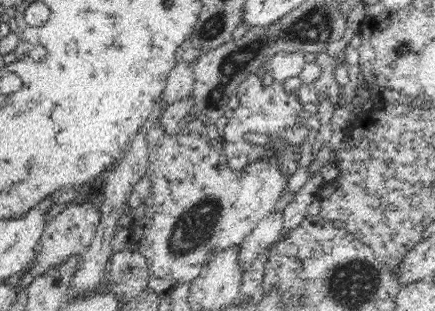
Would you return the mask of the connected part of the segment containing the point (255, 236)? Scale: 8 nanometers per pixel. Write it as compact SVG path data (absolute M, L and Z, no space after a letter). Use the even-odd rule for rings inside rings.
M273 209L259 220L257 227L240 244L238 260L242 269L247 269L267 245L271 245L279 239L281 229L283 229L281 223L283 223L283 210L276 209Z

